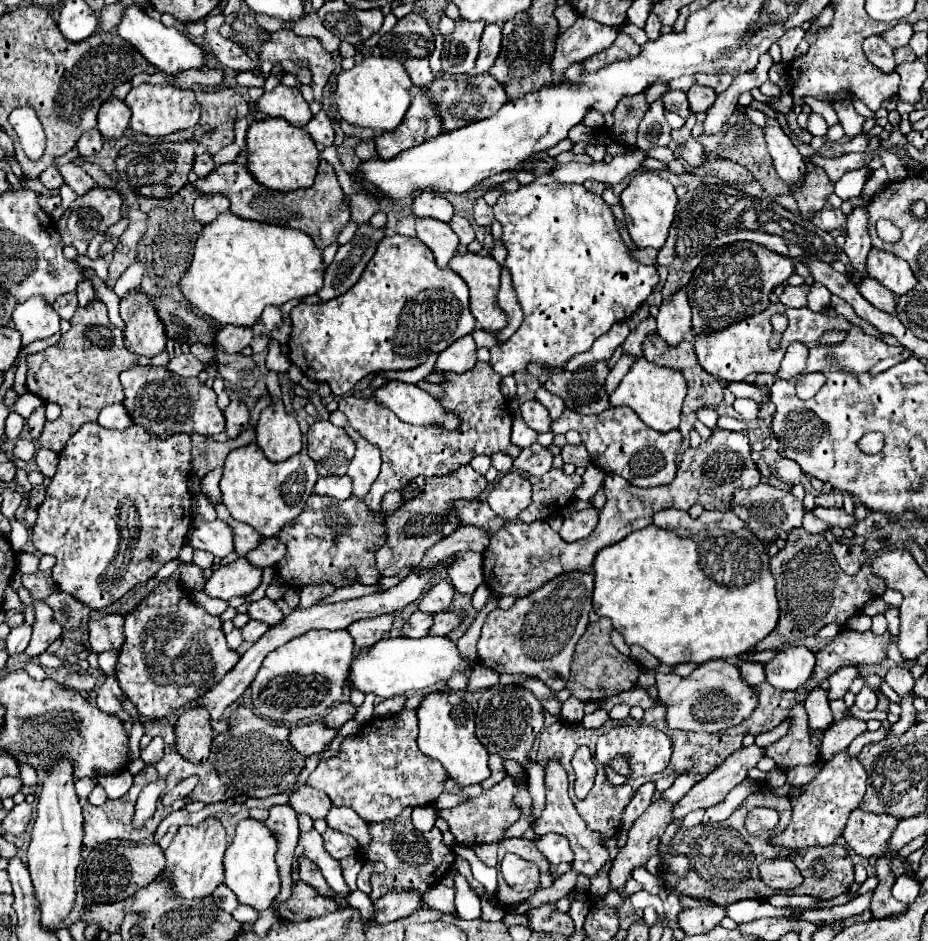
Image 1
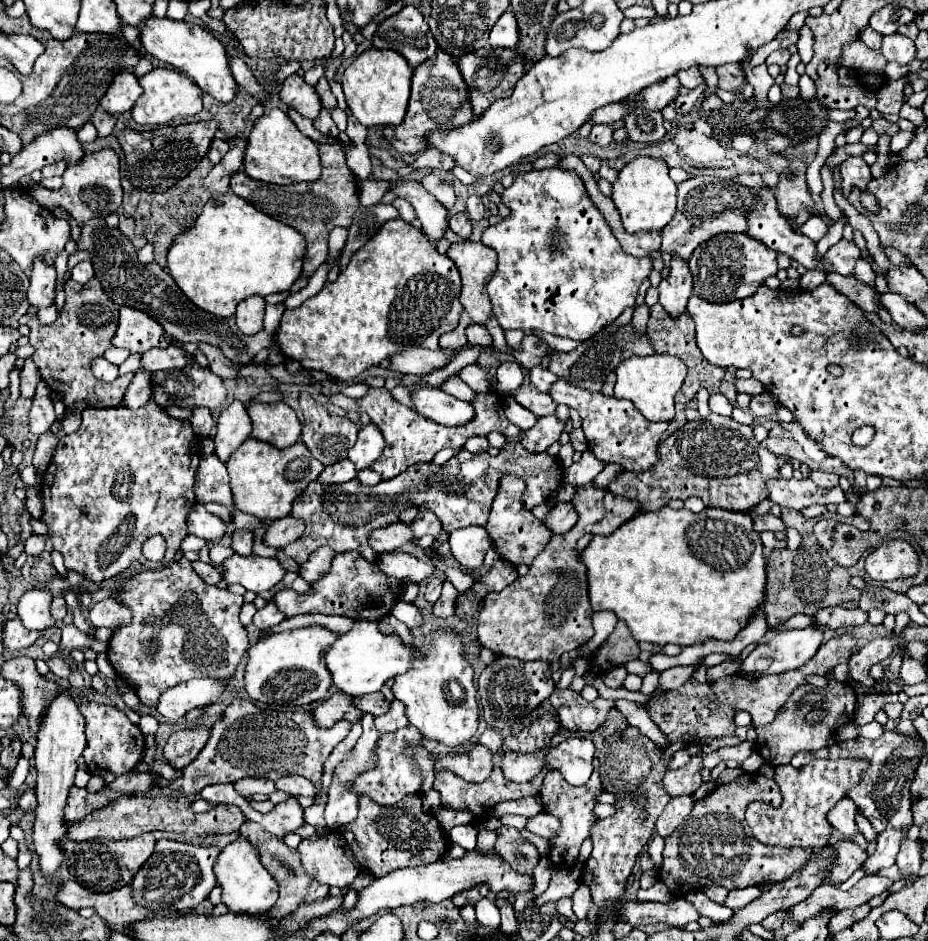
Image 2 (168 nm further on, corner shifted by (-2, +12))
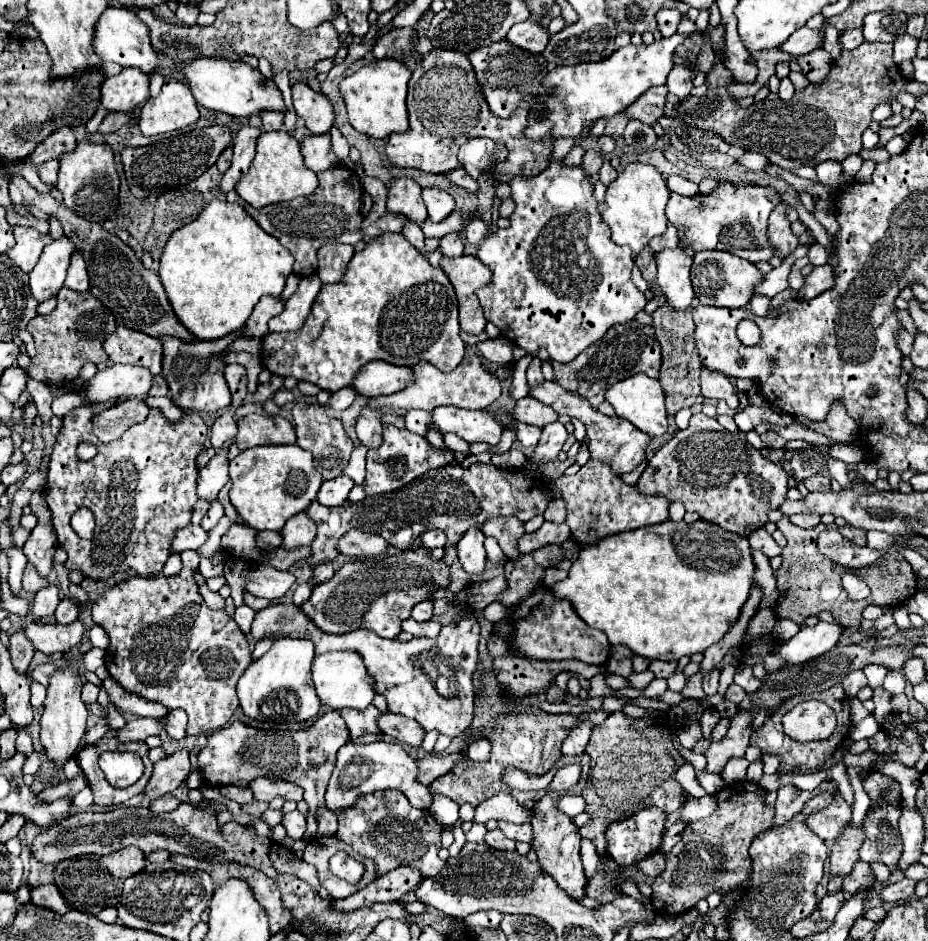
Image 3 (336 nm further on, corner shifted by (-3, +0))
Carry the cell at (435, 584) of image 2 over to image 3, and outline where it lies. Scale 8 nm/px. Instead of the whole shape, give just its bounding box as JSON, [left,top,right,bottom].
[412,602,432,622]

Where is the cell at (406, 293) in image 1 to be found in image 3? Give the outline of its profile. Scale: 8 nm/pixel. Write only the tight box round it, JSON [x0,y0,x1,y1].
[260,234,464,392]

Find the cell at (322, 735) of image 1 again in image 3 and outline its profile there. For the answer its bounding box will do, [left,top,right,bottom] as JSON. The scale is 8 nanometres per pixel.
[340,704,382,738]

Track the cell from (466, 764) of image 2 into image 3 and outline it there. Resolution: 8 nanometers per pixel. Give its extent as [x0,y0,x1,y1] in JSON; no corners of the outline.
[416,754,464,786]

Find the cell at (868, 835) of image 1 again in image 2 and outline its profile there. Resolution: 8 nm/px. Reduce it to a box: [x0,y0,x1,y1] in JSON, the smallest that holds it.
[827,798,857,836]

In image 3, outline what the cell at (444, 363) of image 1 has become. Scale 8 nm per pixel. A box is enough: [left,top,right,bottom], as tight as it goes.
[350,362,412,398]

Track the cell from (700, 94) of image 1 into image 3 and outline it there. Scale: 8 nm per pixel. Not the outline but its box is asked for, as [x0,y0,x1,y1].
[666,66,692,100]

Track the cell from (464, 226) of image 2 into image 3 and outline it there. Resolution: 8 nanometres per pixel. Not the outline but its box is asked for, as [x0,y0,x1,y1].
[438,234,464,258]

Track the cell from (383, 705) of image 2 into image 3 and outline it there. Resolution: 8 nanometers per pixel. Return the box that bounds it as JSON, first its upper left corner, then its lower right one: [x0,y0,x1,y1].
[378,712,424,748]

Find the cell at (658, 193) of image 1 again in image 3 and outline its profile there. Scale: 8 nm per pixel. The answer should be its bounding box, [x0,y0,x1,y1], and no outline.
[602,164,668,254]

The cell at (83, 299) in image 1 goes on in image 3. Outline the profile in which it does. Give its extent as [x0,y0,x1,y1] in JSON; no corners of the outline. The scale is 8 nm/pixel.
[64,250,88,292]

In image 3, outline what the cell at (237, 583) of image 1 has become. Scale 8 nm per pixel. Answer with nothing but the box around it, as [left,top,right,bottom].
[246,564,296,600]

